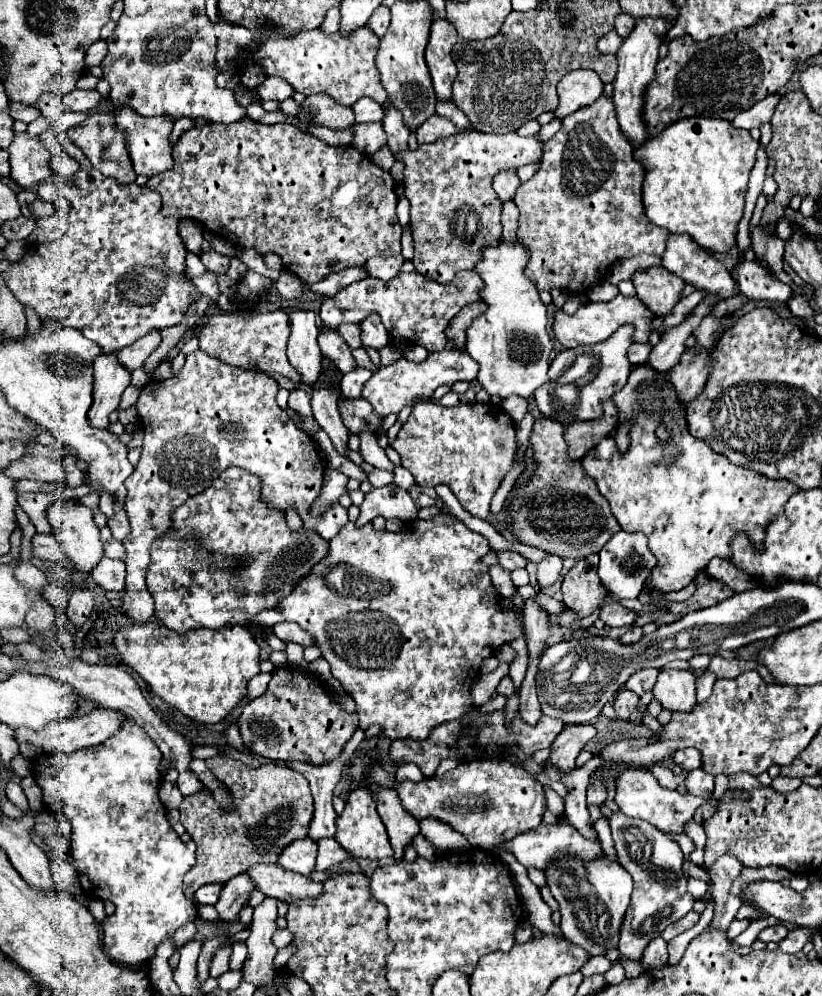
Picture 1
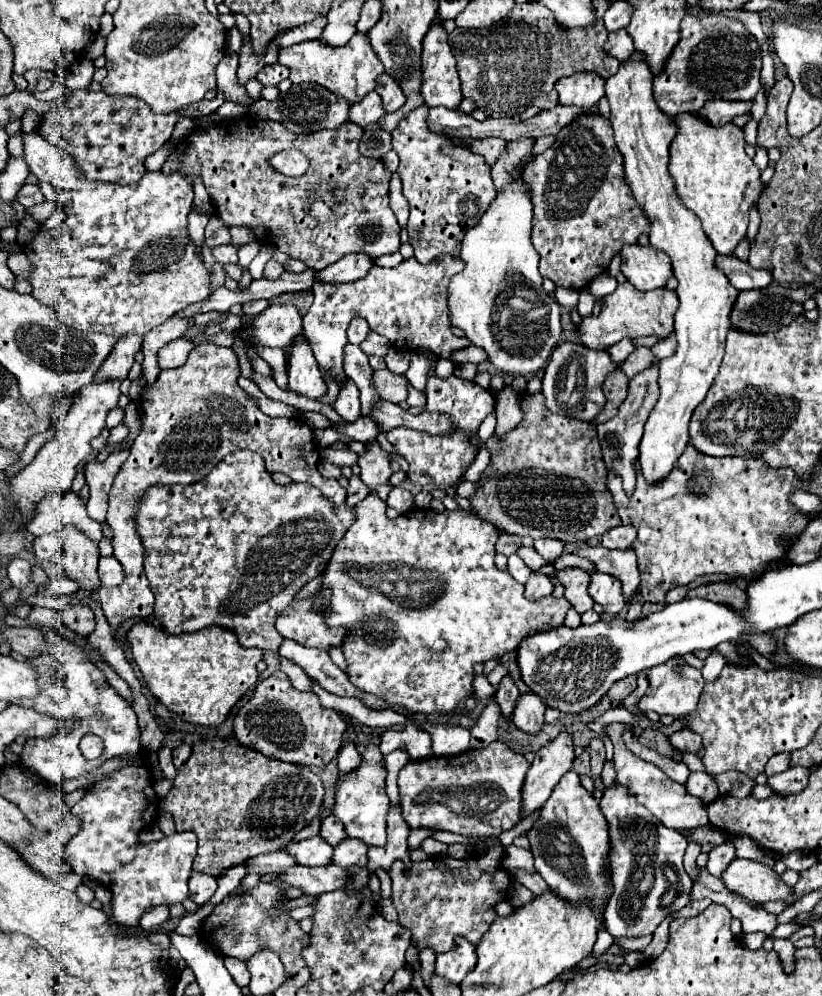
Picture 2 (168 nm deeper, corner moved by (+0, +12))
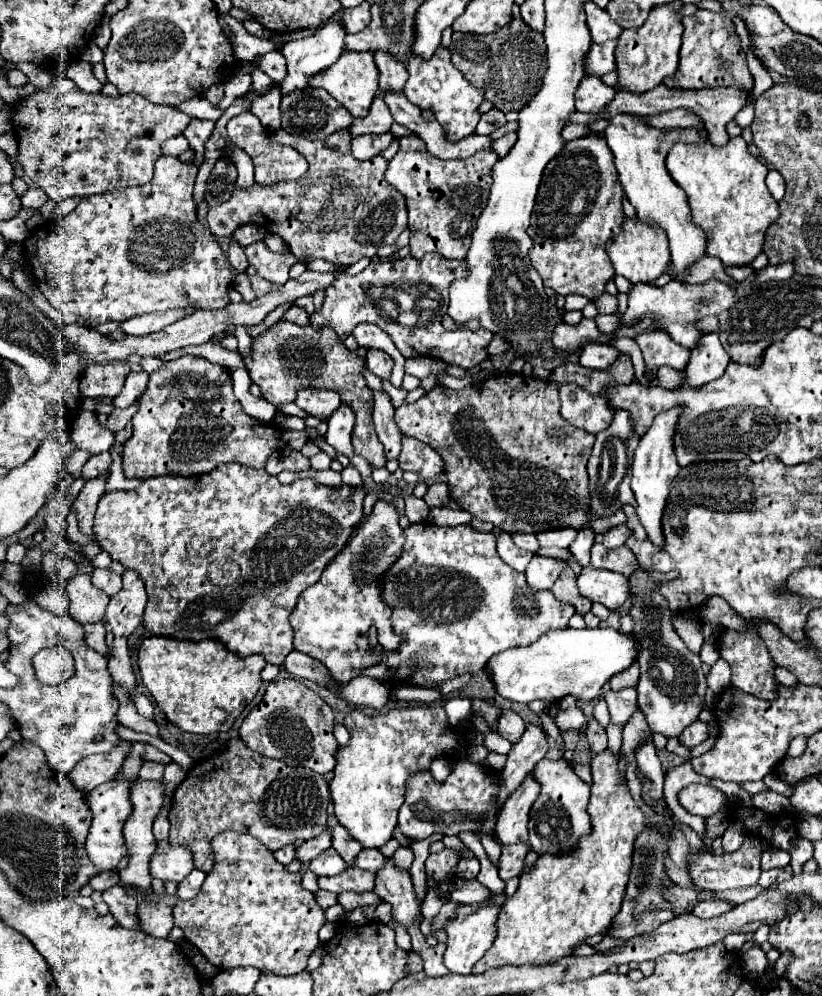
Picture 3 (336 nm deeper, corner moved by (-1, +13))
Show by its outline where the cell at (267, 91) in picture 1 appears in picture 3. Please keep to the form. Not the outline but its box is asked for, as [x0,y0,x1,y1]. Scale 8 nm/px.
[242,50,286,84]

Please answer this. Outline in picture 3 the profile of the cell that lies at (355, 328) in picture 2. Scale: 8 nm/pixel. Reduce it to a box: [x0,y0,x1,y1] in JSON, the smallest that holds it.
[352,324,406,388]

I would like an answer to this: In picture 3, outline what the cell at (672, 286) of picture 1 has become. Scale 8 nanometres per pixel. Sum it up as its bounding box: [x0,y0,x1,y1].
[608,218,670,284]

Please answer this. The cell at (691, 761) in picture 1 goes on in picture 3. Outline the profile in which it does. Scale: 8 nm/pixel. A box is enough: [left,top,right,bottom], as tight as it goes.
[678,720,708,748]

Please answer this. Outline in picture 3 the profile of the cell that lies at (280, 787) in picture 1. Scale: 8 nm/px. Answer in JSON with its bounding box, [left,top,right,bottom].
[170,738,330,872]

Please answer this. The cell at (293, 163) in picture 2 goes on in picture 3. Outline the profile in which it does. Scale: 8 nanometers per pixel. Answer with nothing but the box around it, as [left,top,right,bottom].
[226,112,308,184]

